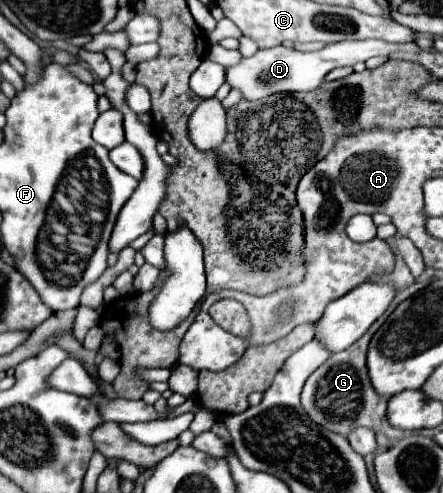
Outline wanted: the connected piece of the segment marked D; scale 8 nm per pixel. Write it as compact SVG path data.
M365 39L365 41L341 41L323 47L321 51L315 53L301 53L291 47L271 47L271 49L259 49L251 57L243 57L237 65L231 65L225 69L225 81L229 83L231 89L241 91L241 97L247 101L257 101L265 99L273 93L295 93L295 91L313 91L317 89L325 75L343 65L355 65L357 61L367 61L369 57L385 55L389 57L391 53L405 51L405 53L421 53L423 49L417 47L417 43L387 43L383 39Z

